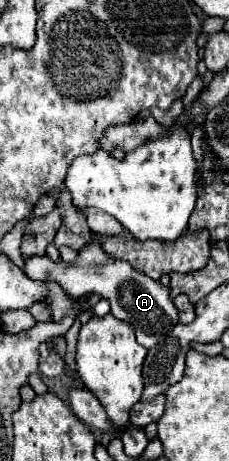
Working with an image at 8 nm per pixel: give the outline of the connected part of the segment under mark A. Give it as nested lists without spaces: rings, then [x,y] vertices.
[[[91,240],[87,246],[83,246],[77,254],[77,260],[71,264],[63,260],[53,262],[49,256],[27,258],[23,272],[33,280],[47,280],[59,284],[71,298],[81,298],[93,292],[99,294],[101,298],[107,298],[111,302],[111,314],[119,320],[133,324],[137,332],[137,342],[143,344],[145,348],[153,348],[179,322],[177,310],[169,296],[169,288],[133,270],[127,262],[105,254],[99,240]]]

